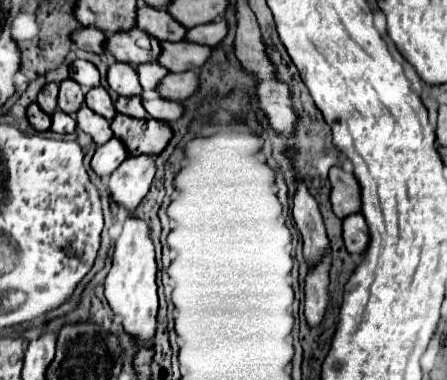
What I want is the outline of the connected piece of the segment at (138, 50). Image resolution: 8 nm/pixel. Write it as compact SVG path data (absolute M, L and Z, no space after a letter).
M131 28L127 32L115 32L107 36L103 48L117 62L131 62L133 66L155 62L157 56L161 54L159 42L139 28Z

